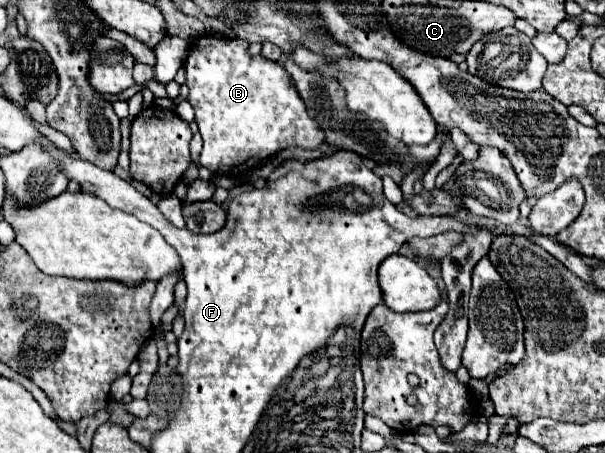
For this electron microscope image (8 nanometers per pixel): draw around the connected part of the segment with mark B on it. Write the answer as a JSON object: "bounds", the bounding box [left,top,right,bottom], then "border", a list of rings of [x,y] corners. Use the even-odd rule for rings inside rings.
{"bounds":[183,33,323,175],"border":[[[205,33],[193,41],[183,67],[187,75],[189,103],[195,109],[195,121],[203,137],[201,165],[207,167],[211,173],[237,175],[239,171],[245,171],[247,163],[255,157],[267,159],[293,145],[309,150],[314,150],[321,145],[323,131],[307,115],[305,103],[301,101],[291,81],[291,75],[283,69],[283,65],[269,61],[263,55],[251,55],[247,41],[215,37]]]}

